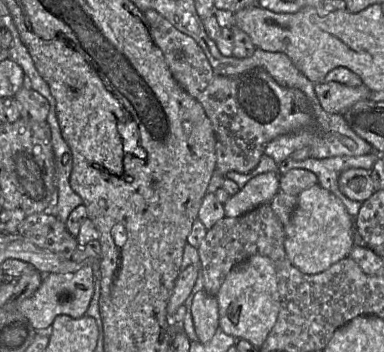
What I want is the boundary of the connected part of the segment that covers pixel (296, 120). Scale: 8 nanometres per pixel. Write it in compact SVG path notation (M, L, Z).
M262 68L237 76L215 75L197 98L209 117L216 138L216 172L242 174L254 170L266 145L278 136L308 128L313 113L307 96L297 88L279 85Z

